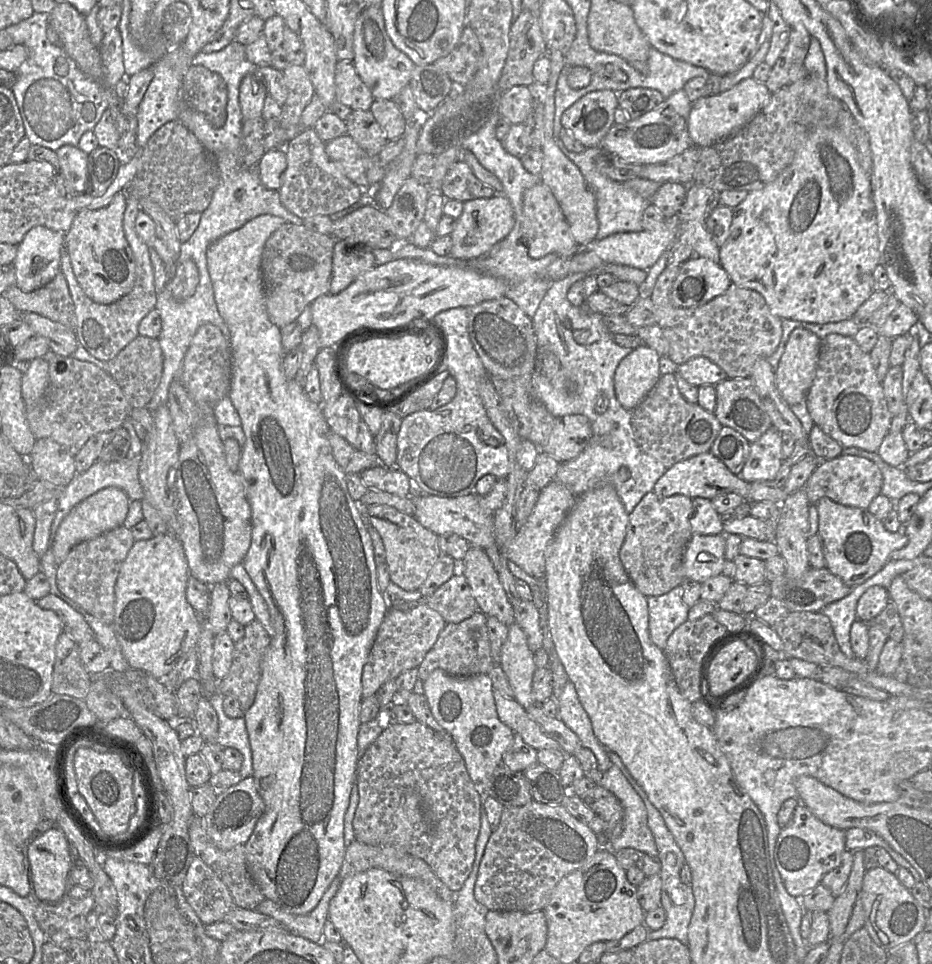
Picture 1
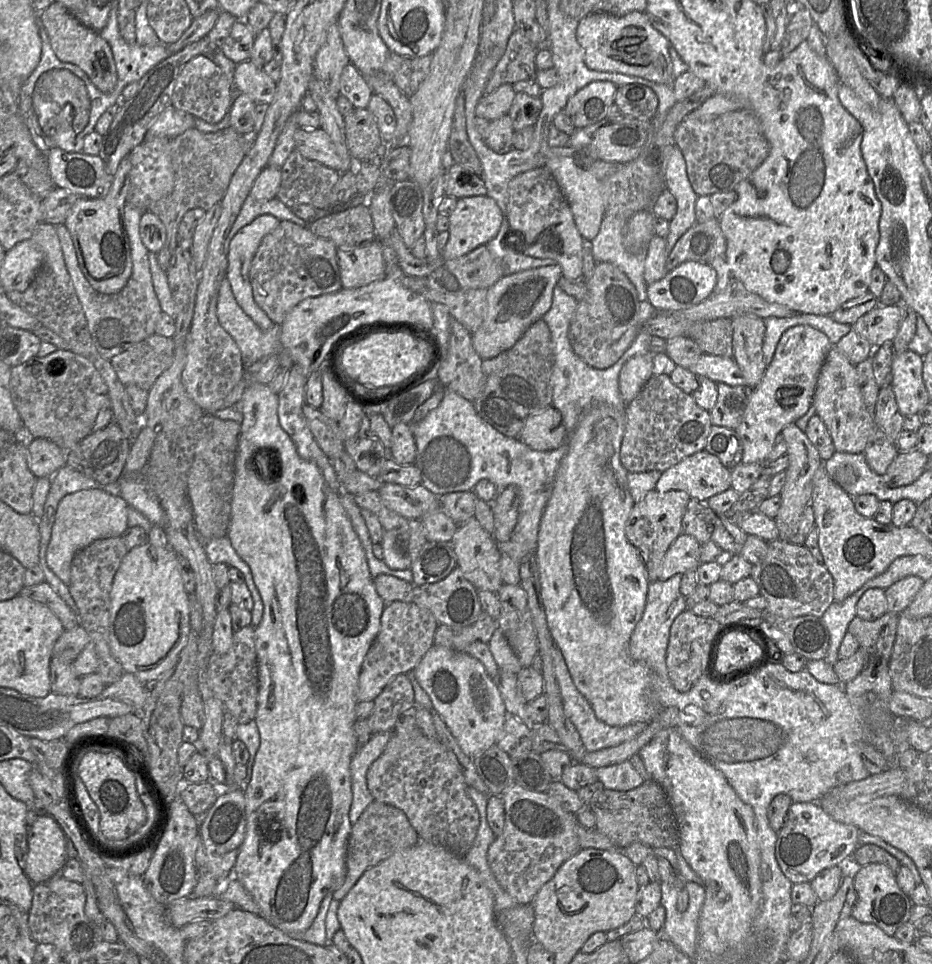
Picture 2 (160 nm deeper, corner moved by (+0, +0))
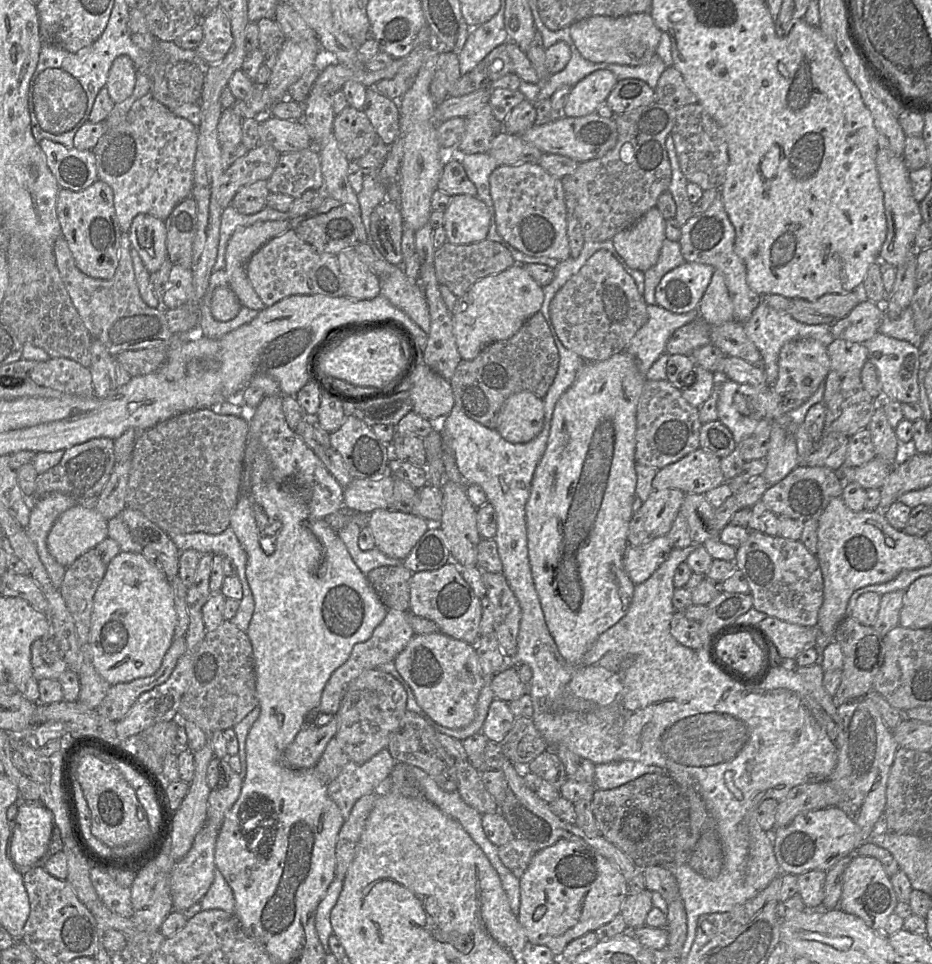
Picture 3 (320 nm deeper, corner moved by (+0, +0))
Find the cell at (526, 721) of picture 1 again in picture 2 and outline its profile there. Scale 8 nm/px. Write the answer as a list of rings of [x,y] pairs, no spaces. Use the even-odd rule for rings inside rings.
[[[654,721],[636,737],[630,739],[619,746],[605,748],[595,752],[586,752],[578,763],[585,764],[593,768],[600,768],[618,764],[629,760],[636,755],[656,735],[660,726]]]

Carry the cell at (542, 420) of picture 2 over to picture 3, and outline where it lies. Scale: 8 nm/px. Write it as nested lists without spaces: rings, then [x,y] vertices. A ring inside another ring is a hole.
[[[529,391],[512,394],[503,404],[496,431],[508,442],[527,443],[543,429],[544,403]]]

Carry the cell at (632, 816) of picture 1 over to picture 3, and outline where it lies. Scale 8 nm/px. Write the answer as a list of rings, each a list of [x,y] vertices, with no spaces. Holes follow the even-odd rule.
[[[619,761],[595,765],[594,785],[596,789],[609,790],[623,786],[645,774],[667,775],[661,767],[635,761]]]

